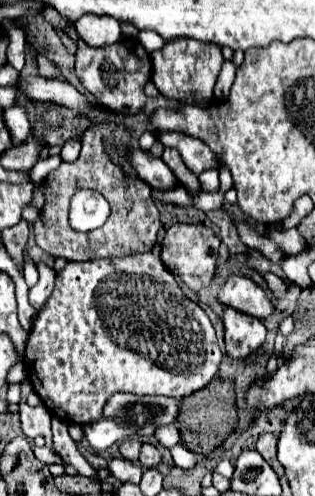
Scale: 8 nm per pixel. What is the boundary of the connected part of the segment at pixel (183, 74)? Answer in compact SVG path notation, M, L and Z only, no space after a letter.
M195 39L167 41L163 49L151 53L151 61L153 61L151 81L155 83L155 87L167 97L187 101L211 101L217 75L225 63L221 47L215 47L213 43L199 43Z

